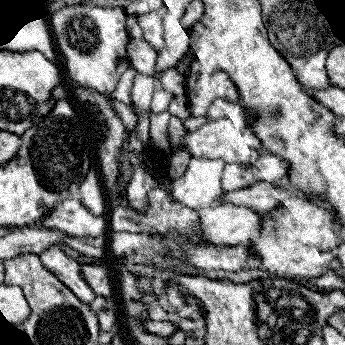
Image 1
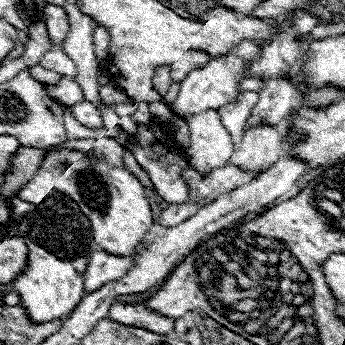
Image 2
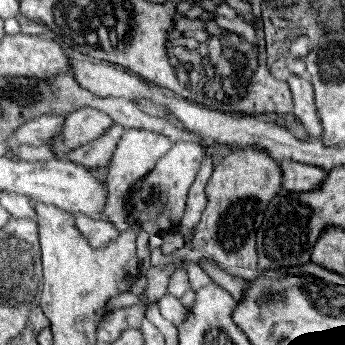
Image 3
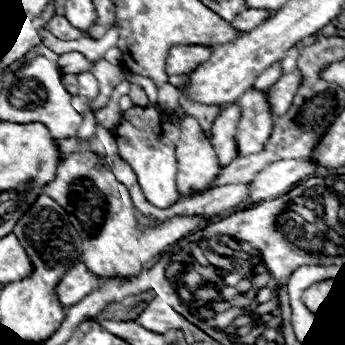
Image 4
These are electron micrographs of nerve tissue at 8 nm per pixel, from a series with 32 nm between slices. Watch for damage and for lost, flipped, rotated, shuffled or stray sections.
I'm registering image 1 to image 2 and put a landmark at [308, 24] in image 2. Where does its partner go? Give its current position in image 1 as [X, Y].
[340, 129]

